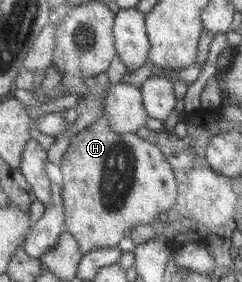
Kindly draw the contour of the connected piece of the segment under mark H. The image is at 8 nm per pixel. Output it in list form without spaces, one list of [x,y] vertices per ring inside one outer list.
[[[104,113],[85,129],[70,137],[70,145],[64,152],[61,170],[64,176],[62,199],[65,207],[67,232],[78,242],[82,255],[100,248],[118,248],[136,226],[156,222],[177,204],[178,184],[167,155],[154,143],[140,138],[137,133],[118,134],[110,126]]]

